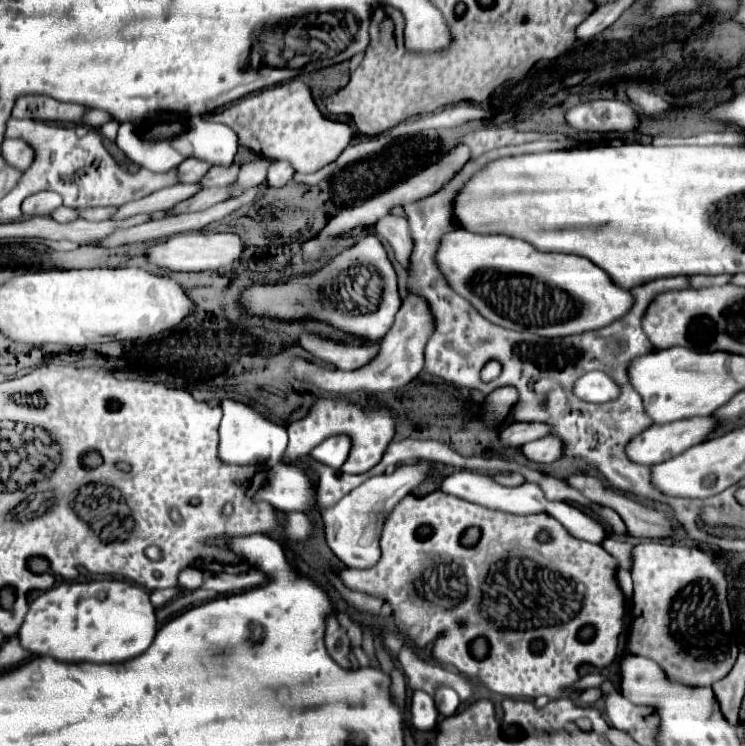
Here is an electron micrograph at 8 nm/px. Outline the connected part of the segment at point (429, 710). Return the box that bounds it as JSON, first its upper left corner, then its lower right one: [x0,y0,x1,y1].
[411,692,437,730]

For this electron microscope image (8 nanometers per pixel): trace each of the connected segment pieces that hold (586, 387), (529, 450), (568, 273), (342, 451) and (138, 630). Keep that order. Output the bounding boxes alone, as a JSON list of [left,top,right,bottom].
[[575,372,621,404],[523,436,563,464],[437,230,635,336],[311,434,351,468],[19,580,157,662]]

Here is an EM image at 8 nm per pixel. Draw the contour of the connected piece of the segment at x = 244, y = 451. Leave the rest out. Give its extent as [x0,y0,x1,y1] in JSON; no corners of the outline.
[219,398,287,466]

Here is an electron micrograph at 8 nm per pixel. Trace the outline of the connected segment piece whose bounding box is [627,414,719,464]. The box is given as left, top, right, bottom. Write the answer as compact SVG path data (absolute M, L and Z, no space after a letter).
M713 414L709 416L699 416L699 418L685 418L685 420L675 420L669 424L653 424L647 428L643 434L633 438L627 446L627 456L639 464L659 464L669 458L675 458L683 450L689 450L691 446L697 446L709 438L717 430L719 422Z

